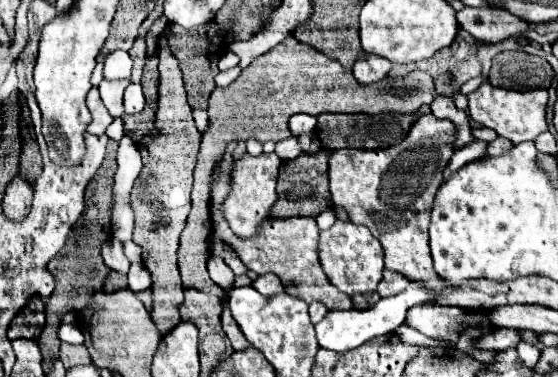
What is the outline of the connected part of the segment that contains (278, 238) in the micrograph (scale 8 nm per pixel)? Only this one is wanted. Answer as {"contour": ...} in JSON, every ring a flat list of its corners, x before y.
{"contour":[[232,144,228,148,228,152,224,154,224,166,222,166,222,174,220,174,220,182,214,188,214,204,212,204,212,224,214,224,214,236,218,236,220,240,224,240,226,244,230,244,234,248,234,252,240,256,240,260,256,274,266,274,272,272,280,278,286,294,304,300,306,304,312,302,322,302,326,304,328,310,346,310,350,308,350,296,342,296,342,292,338,292,338,288,334,288,330,284,330,280,326,280,326,274,322,272,320,260,318,260,318,234,320,228,316,224,314,218,310,216,292,216,292,218,274,218,274,220,266,220,258,226,258,236,250,236,250,238,242,238,236,236,230,226,222,218,220,206,222,206,224,198,228,195,228,182,226,182,226,172,232,166,232,148,236,144]]}

